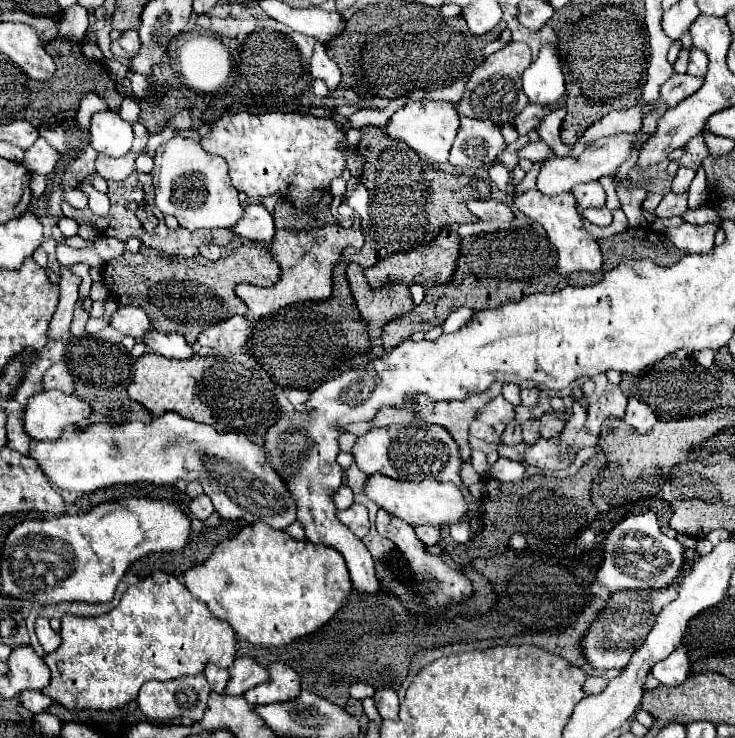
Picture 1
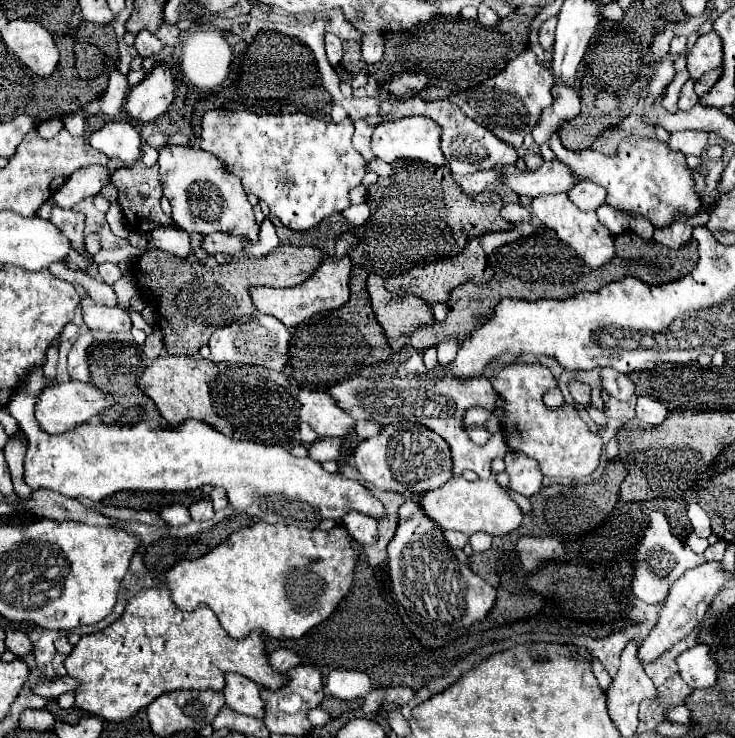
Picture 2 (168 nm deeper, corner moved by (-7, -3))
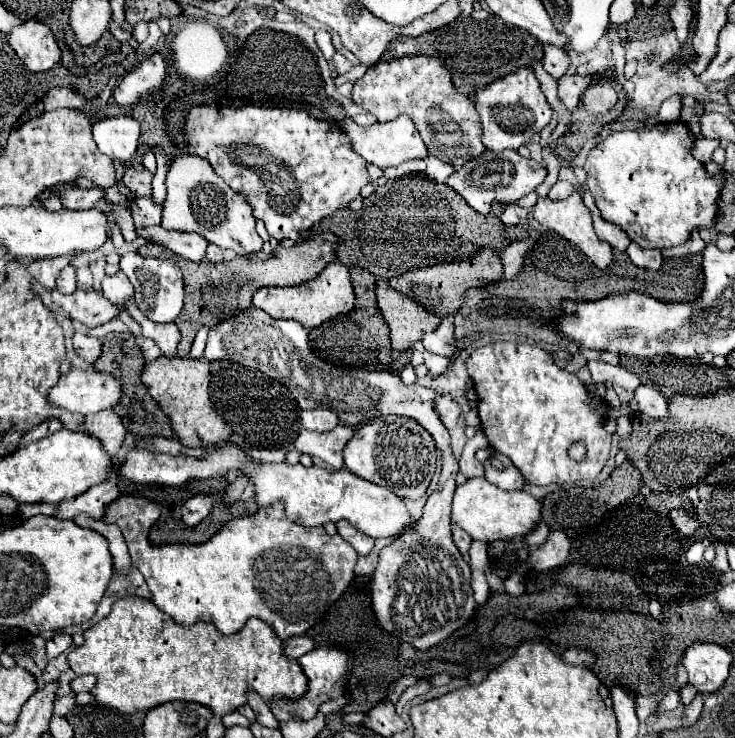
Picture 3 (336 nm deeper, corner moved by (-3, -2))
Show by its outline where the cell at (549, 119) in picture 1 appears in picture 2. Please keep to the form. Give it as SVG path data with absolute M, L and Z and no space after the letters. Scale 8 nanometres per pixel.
M551 135L549 147L559 157L559 161L563 161L583 181L593 181L605 187L607 205L631 215L641 215L657 229L669 227L679 219L679 215L691 217L701 209L701 199L695 193L693 171L687 167L685 155L671 151L667 143L641 135L625 135L613 155L603 155L593 149L587 149L587 153L567 151L561 145L559 135Z

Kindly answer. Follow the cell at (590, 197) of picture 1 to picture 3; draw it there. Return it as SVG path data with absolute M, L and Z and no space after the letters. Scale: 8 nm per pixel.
M559 180L559 182L549 190L549 198L551 198L551 200L565 200L565 198L569 198L575 190L579 190L579 194L585 192L583 186L575 186L575 184L571 184L571 182Z

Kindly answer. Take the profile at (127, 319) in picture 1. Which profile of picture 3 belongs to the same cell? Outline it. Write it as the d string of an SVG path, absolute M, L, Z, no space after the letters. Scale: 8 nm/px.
M59 290L51 292L53 302L71 318L87 328L107 324L119 316L119 310L95 290L75 290L73 294L61 294Z

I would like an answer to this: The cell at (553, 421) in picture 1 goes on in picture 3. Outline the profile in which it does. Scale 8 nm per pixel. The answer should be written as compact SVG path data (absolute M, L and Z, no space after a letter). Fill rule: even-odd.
M495 342L477 348L467 360L467 370L479 396L479 418L489 444L497 452L509 456L529 484L547 486L553 482L597 478L609 458L611 448L611 434L603 430L603 416L607 412L607 404L593 400L589 396L589 390L577 380L575 374L557 368L549 352L531 344ZM577 440L583 440L587 444L587 458L583 462L575 462L567 456L569 446Z

